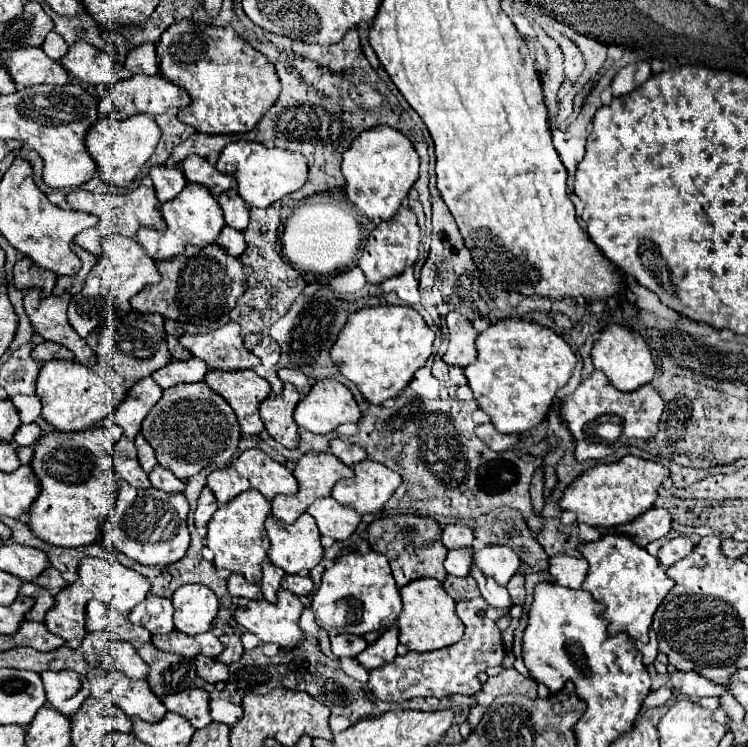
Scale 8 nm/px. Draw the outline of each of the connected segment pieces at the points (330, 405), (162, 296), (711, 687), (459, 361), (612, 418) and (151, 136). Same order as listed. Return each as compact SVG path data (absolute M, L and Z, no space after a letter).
M280 368L278 370L278 378L282 382L290 382L296 386L296 390L300 392L300 396L304 396L296 410L294 410L294 420L300 428L308 430L308 432L314 432L314 434L328 434L332 432L338 424L344 424L344 422L358 422L360 420L360 408L352 396L352 392L340 384L338 380L330 380L330 378L324 378L324 380L318 380L314 386L310 384L310 380L298 372L298 370L292 370L292 368Z
M230 226L222 228L216 242L218 244L208 244L204 248L190 246L184 254L178 254L170 260L158 260L156 266L160 270L162 280L138 292L130 302L132 310L142 314L158 312L164 318L190 322L190 324L206 324L206 326L218 320L222 314L230 312L236 300L240 298L240 294L246 290L242 262L238 260L238 256L246 250L246 242L244 242L244 234Z
M678 670L670 676L670 682L676 692L686 694L686 696L720 696L726 690L714 682L706 682L706 678L694 674L694 672L680 672Z
M448 314L446 326L450 332L450 342L442 360L450 366L460 366L460 368L474 364L478 356L474 346L478 332L474 330L474 326L462 314Z
M594 370L570 396L562 400L560 416L576 438L576 458L582 462L590 458L600 460L612 454L628 438L652 438L658 432L664 406L664 398L652 388L652 384L640 386L638 390L626 394L610 386L608 378L600 370Z
M134 114L126 120L116 120L116 118L98 118L86 134L86 148L88 154L94 158L98 164L98 170L102 172L102 180L126 188L130 182L140 174L140 168L146 164L146 160L154 154L154 148L160 140L160 128L156 120L150 114Z

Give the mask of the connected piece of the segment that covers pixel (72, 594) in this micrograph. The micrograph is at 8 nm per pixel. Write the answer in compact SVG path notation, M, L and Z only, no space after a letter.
M86 556L80 566L78 566L78 580L74 584L68 584L64 582L64 578L60 576L60 572L56 568L46 568L44 574L40 574L36 580L34 580L38 586L50 590L52 594L58 594L56 596L56 604L54 608L46 614L46 628L64 638L66 644L70 644L72 648L78 648L84 640L84 616L86 616L86 604L90 600L100 600L104 602L106 606L118 610L120 614L128 614L136 604L140 604L148 592L150 592L150 582L146 582L146 578L126 566L122 566L118 560L102 560L102 558L92 558L92 556Z

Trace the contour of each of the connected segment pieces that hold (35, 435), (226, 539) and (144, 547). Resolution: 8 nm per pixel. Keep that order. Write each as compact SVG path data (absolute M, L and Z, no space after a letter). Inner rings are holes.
M22 424L18 430L16 430L16 436L14 436L14 442L18 446L34 446L34 442L40 438L42 430L38 424Z
M244 490L226 506L222 506L214 518L208 522L208 536L206 544L214 552L214 566L230 570L228 578L228 592L232 596L244 596L250 600L260 598L260 578L262 578L262 562L268 552L268 534L264 530L264 520L270 512L270 502L258 494L258 490ZM248 580L248 582L246 582ZM254 582L254 584L250 584Z
M160 464L150 472L150 482L154 488L146 490L138 490L128 482L120 482L116 504L102 528L104 544L116 546L122 554L138 564L168 566L182 560L190 548L190 532L186 522L188 502L184 494L180 494L186 484Z

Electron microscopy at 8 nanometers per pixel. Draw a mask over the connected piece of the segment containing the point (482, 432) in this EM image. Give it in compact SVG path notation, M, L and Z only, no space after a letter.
M482 424L482 426L476 426L476 436L492 450L508 450L512 448L520 436L512 436L512 434L500 434L498 430L492 428L492 424Z

